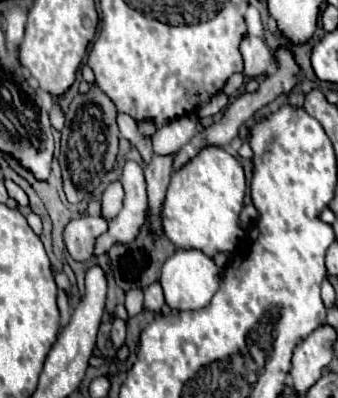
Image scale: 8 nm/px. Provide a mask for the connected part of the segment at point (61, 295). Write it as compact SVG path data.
M61 289L58 290L57 305L60 311L60 327L63 328L70 321L72 309L69 305L68 294Z

